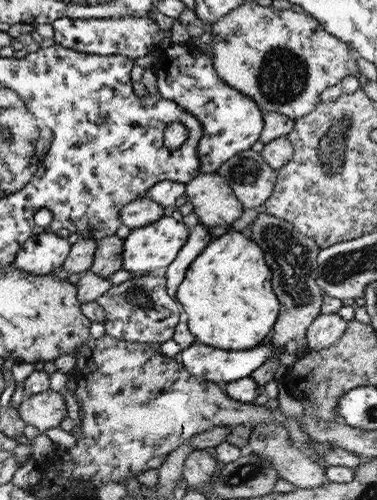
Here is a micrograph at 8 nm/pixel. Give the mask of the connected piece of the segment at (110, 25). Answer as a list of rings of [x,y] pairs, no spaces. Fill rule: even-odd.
[[[119,17],[103,19],[71,19],[52,21],[53,41],[67,49],[93,55],[120,55],[134,60],[151,52],[162,40],[163,31],[152,17]]]

